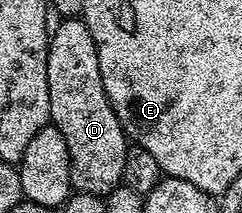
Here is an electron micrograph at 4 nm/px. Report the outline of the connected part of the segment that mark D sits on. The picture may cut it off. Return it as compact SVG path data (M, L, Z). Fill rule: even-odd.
M83 17L65 18L61 26L51 31L48 40L48 59L46 60L46 80L50 92L50 122L62 132L66 140L66 148L70 148L70 168L72 169L72 185L79 193L106 196L124 181L126 168L126 152L130 139L124 133L122 124L106 96L106 88L102 88L102 72L98 68L98 48L94 44L94 36L90 36L90 28Z

